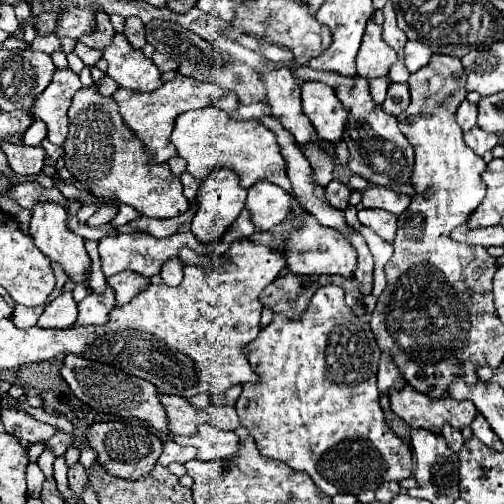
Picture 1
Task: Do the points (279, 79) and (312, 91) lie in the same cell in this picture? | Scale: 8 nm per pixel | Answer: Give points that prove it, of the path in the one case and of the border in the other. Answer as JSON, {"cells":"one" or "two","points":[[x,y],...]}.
{"cells":"two","points":[[301,84],[303,112],[309,117],[311,124],[315,127],[316,133]]}

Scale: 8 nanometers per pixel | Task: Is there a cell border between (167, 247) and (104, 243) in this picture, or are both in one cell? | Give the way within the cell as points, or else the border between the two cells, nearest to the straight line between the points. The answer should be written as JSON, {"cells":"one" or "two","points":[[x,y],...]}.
{"cells":"one","points":[[151,245]]}

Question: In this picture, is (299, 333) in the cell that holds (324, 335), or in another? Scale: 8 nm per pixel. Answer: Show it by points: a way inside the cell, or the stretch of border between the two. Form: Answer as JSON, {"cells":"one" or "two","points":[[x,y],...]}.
{"cells":"one","points":[[311,335]]}

